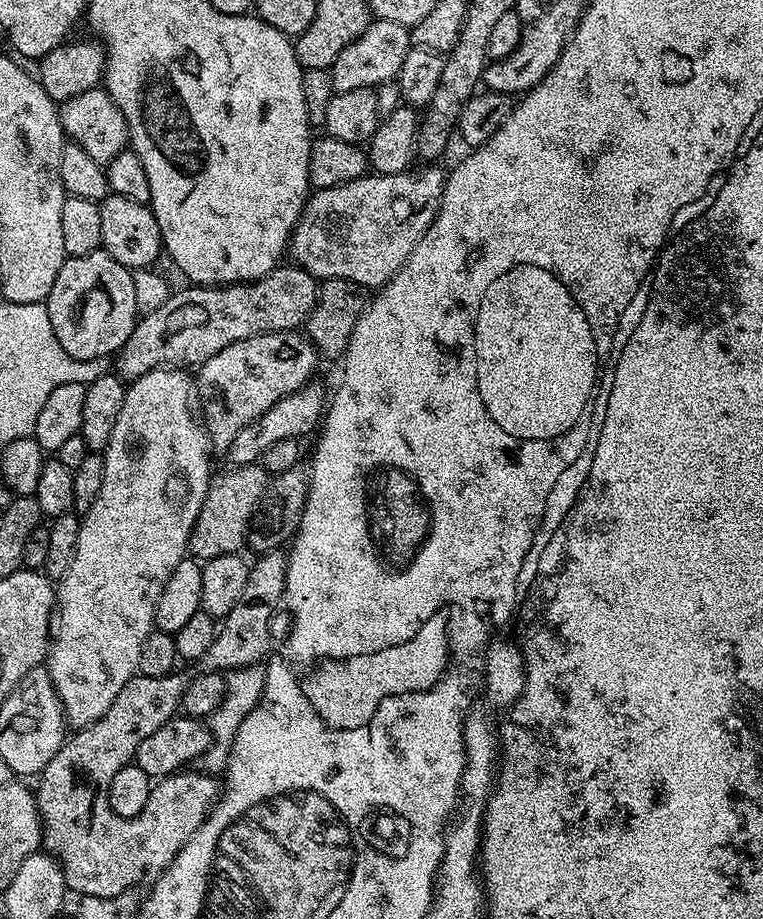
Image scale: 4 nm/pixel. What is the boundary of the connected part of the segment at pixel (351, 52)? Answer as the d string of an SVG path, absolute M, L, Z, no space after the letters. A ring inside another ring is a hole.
M373 19L372 24L358 36L331 66L333 93L362 88L379 89L379 84L395 81L402 70L402 62L413 46L409 28L398 22Z

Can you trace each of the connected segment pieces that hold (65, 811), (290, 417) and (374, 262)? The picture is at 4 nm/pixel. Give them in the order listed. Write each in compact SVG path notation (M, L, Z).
M139 674L133 676L130 682L126 682L126 686L122 686L118 698L110 702L110 710L106 710L106 714L102 714L102 718L94 723L73 731L39 773L40 788L35 789L35 794L40 811L42 848L49 856L56 857L64 871L64 880L73 893L76 891L80 896L94 898L114 898L114 894L122 894L122 890L127 888L151 885L172 865L182 846L190 842L190 838L202 826L212 805L221 795L222 788L215 775L199 770L181 770L174 776L165 776L159 782L153 783L152 793L142 814L134 818L122 818L114 814L114 810L110 810L108 787L114 774L118 774L122 766L135 761L138 746L148 735L154 734L158 726L162 726L181 711L180 699L185 683L185 677L182 678L179 674L158 678Z
M309 382L302 385L294 394L286 394L286 398L274 402L274 406L270 406L270 410L266 410L266 414L262 414L254 422L242 426L242 430L238 430L238 438L234 438L234 442L230 442L230 446L226 450L226 456L232 459L231 463L236 466L254 464L263 457L266 450L270 450L270 446L274 446L278 442L299 441L300 436L310 435L309 437L311 437L321 427L326 411L324 388L316 383Z
M424 166L421 172L409 170L407 172L399 172L398 174L365 174L359 176L354 182L346 182L342 186L330 186L329 188L317 188L309 195L304 215L300 218L300 223L296 225L296 231L292 233L290 241L290 256L293 256L295 267L304 268L309 274L316 277L317 281L325 280L349 280L355 284L361 284L365 290L379 290L383 288L386 282L390 282L390 278L394 274L398 274L398 270L402 270L402 266L410 258L410 254L414 250L414 246L418 246L420 239L426 235L428 228L434 222L436 211L440 208L440 199L444 193L444 181L446 179L445 169L432 168L436 166Z

